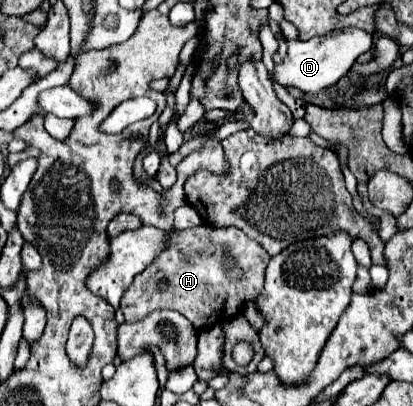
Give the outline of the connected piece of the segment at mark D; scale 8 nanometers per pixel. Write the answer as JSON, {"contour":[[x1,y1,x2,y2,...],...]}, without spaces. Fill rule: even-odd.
{"contour":[[355,27,337,29,323,37,313,37,309,41,289,41,287,57,283,57,283,61,273,67,271,81,279,83,281,87,297,87,303,93,317,93,329,85,335,85,343,75,347,75,355,59,371,47,373,35]]}

